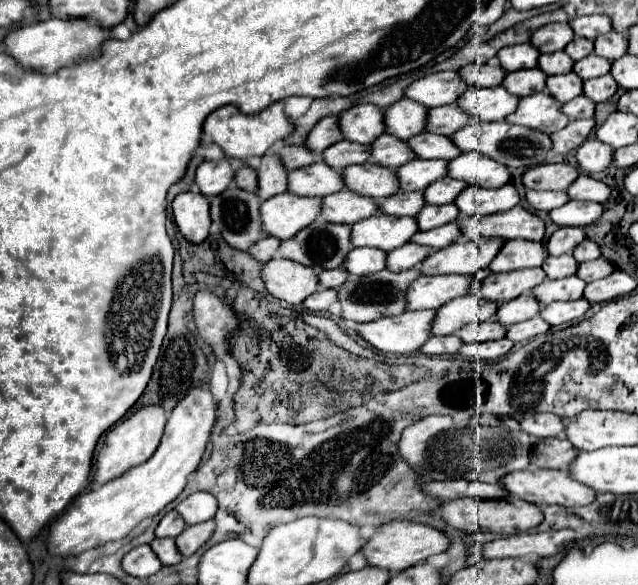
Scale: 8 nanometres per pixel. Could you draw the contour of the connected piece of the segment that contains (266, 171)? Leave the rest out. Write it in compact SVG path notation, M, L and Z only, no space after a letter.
M269 151L261 157L261 167L259 167L259 189L257 195L261 201L279 195L287 191L287 169L283 161L279 161L279 155Z

